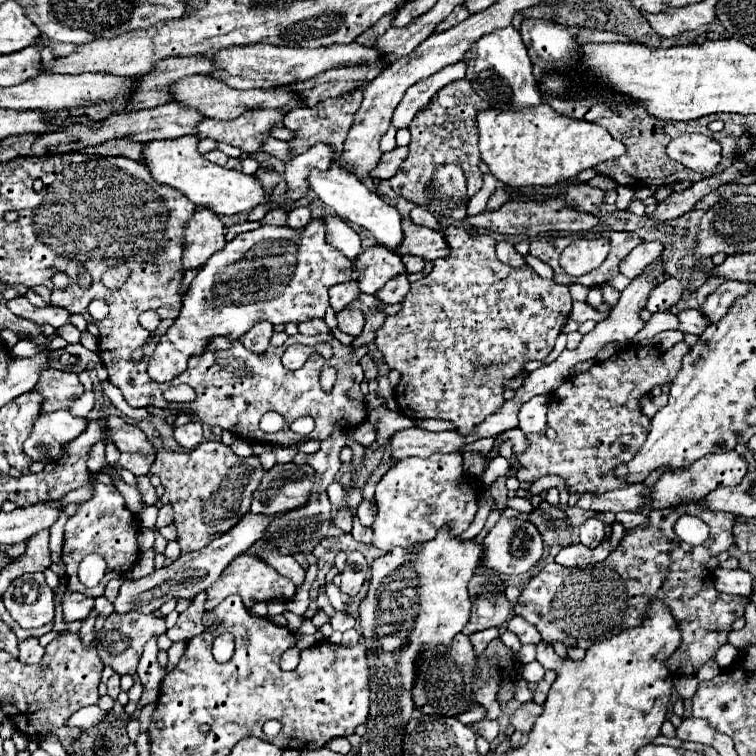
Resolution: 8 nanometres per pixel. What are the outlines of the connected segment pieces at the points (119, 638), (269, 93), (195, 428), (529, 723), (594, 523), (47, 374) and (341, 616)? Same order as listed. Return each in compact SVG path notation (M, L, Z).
M127 612L127 614L109 614L103 628L99 630L99 638L97 638L97 652L99 658L105 666L111 666L117 674L135 674L137 662L141 658L143 646L149 638L165 634L165 622L161 618L155 616L145 616L145 614L135 614L135 612Z
M191 76L181 78L171 86L171 98L179 102L185 108L193 108L205 118L213 120L233 120L249 110L267 110L267 108L279 108L285 104L297 104L297 94L285 90L285 88L273 88L273 90L235 90L225 86L223 82L211 78L211 76Z
M191 422L191 424L185 424L185 426L175 426L175 440L191 450L195 448L203 438L203 430L201 430L201 424L199 422Z
M533 700L525 702L513 712L511 724L515 726L515 730L521 730L521 732L527 734L527 732L531 732L531 728L533 728L533 724L535 724L539 714L541 714L541 706L539 704L535 704Z
M589 518L583 522L583 526L579 528L579 540L581 544L585 544L587 548L597 548L603 542L605 536L605 526L601 520L597 518Z
M49 368L41 374L35 390L45 396L45 402L41 406L41 414L45 414L55 410L67 410L71 402L83 394L83 384L79 382L77 374Z
M335 612L335 616L329 622L331 622L333 630L339 630L339 632L345 632L345 630L355 626L355 618L347 612Z

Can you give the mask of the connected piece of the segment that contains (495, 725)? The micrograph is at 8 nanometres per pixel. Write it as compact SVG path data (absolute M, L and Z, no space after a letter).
M483 718L483 720L479 720L475 724L469 724L469 726L475 728L475 730L479 730L479 736L483 736L487 742L493 742L499 736L499 722L497 720Z

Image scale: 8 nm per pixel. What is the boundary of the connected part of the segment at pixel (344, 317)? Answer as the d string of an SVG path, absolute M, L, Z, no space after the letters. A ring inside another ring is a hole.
M345 306L341 312L337 312L337 322L339 322L339 330L351 336L359 336L363 326L365 326L365 316L361 310L357 310L355 306Z

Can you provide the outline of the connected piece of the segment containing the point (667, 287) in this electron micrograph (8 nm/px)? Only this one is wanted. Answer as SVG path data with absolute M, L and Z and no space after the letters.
M665 278L663 284L655 286L655 290L651 290L649 300L647 300L647 310L651 312L667 312L669 308L673 308L681 298L681 284L677 278Z

